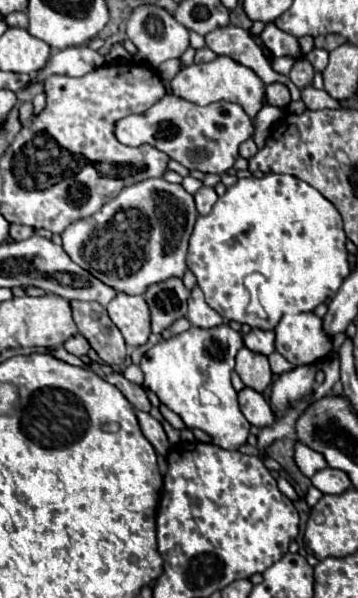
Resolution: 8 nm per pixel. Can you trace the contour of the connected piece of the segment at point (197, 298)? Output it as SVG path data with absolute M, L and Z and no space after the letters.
M196 285L192 289L192 295L188 299L188 315L186 319L194 325L194 327L200 327L200 329L210 329L210 327L218 327L224 323L224 319L208 307L208 303L204 301L204 295L202 295L202 289Z

